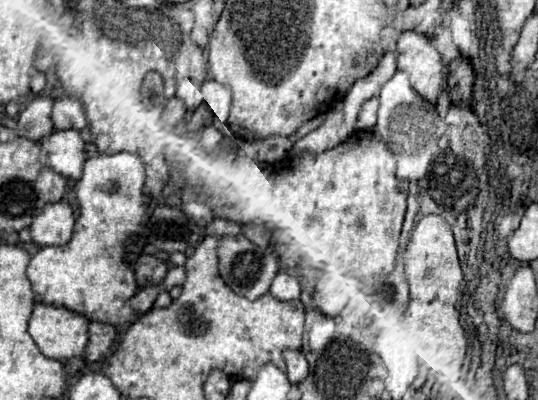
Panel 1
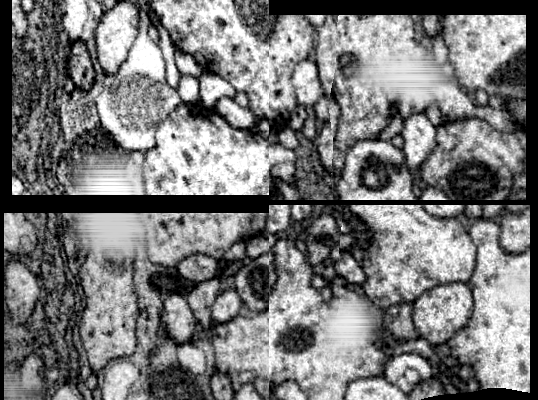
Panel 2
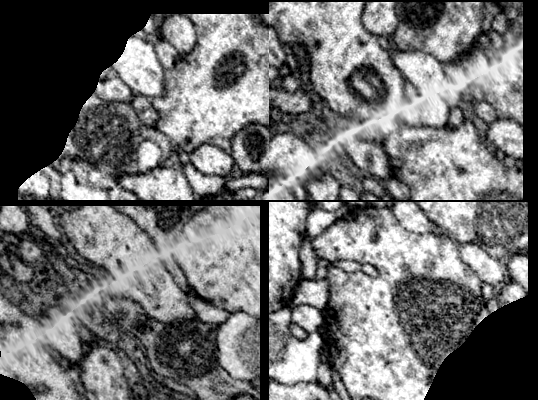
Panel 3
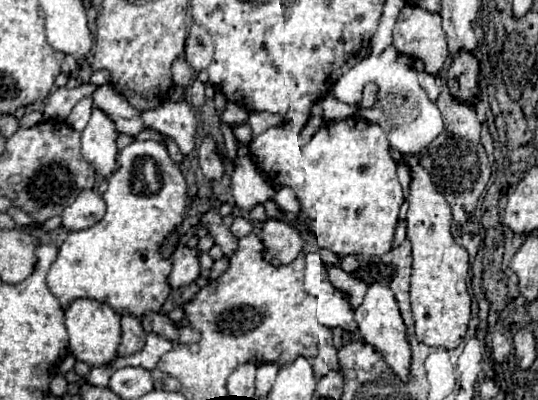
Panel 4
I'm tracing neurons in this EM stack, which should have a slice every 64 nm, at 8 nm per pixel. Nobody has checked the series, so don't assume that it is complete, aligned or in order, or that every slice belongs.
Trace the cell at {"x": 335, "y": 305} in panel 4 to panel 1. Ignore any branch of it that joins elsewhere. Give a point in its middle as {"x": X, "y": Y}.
{"x": 283, "y": 288}

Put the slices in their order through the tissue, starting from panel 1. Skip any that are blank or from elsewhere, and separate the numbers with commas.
1, 2, 3, 4

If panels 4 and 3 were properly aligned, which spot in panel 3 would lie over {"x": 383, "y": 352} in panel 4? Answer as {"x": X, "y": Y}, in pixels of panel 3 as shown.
{"x": 133, "y": 171}

